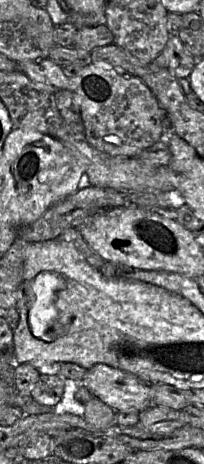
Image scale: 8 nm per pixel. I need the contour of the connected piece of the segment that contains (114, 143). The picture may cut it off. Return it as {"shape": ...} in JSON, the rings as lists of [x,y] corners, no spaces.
{"shape":[[[49,59],[17,63],[17,70],[32,82],[48,84],[57,90],[75,92],[81,100],[82,123],[85,139],[95,150],[114,157],[137,157],[144,150],[160,142],[164,133],[165,110],[147,84],[140,78],[129,74],[106,62],[88,63],[76,77],[68,77],[60,66]]]}

